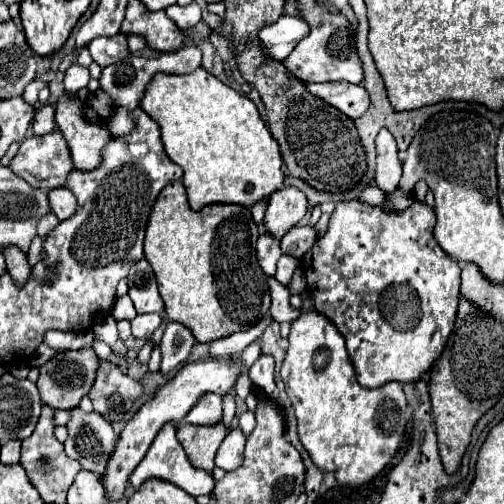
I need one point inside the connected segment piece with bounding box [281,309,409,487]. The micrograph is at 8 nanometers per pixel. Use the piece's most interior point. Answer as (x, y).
(354, 431)

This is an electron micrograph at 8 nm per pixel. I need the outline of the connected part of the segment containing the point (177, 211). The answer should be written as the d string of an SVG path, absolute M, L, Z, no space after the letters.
M171 181L165 185L147 221L145 259L155 271L167 319L187 325L193 331L193 337L201 343L227 337L235 331L245 331L255 323L255 319L261 319L269 311L269 285L257 263L257 237L257 223L247 207L213 203L193 211L185 199L185 187L181 181Z

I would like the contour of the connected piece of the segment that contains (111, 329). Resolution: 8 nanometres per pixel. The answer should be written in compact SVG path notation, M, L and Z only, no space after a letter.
M111 315L95 325L95 338L107 343L109 346L116 343L119 334L117 323Z

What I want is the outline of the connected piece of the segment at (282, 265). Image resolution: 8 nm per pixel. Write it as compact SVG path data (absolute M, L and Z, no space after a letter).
M281 255L279 263L277 263L277 273L275 273L275 277L277 277L283 285L287 285L287 283L291 281L291 275L293 275L293 271L295 271L297 267L299 267L299 259L289 257L289 255Z

